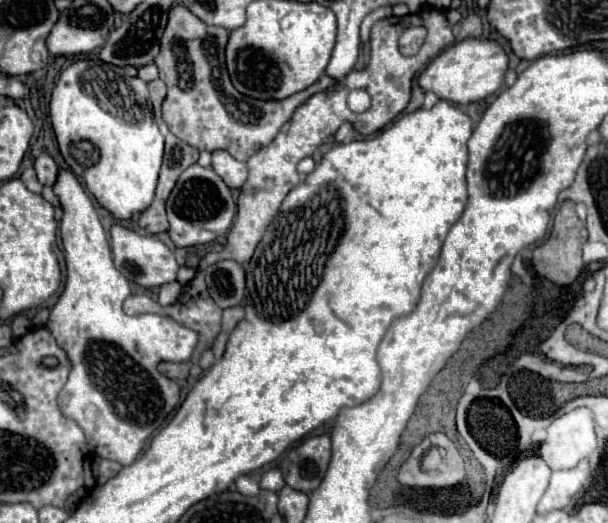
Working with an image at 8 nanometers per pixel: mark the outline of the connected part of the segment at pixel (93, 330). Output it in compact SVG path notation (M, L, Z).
M60 171L58 181L54 185L54 193L60 197L64 211L64 217L60 221L60 235L68 273L64 291L52 307L46 327L54 333L54 339L58 341L58 345L62 345L62 349L66 349L72 361L70 377L58 395L58 409L64 417L74 419L78 427L82 427L92 453L110 461L118 461L122 465L132 465L144 449L146 439L154 433L154 429L164 423L166 415L170 415L170 411L180 401L178 383L162 375L156 365L160 361L180 361L180 347L186 347L186 359L190 359L198 335L168 317L152 313L134 317L126 315L122 303L124 299L128 299L128 279L114 267L106 231L102 229L102 223L94 211L90 197L84 193L76 175L70 171Z

